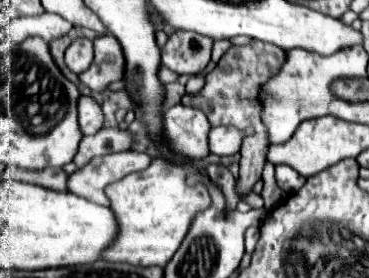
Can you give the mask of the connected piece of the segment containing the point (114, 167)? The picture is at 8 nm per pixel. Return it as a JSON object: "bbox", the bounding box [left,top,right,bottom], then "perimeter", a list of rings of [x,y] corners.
{"bbox":[68,150,152,206],"perimeter":[[[134,150],[98,156],[90,160],[84,168],[78,168],[68,176],[68,190],[90,202],[108,206],[104,188],[132,172],[140,172],[148,168],[150,162],[152,158],[148,154],[134,152]]]}

